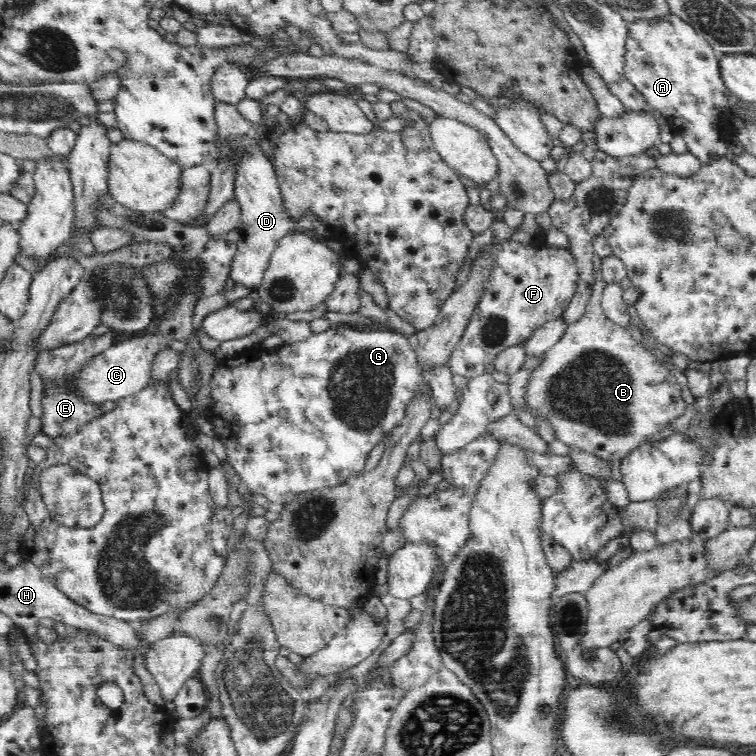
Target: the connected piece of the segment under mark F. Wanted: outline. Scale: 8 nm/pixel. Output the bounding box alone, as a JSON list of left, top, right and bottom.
[447,239,578,379]

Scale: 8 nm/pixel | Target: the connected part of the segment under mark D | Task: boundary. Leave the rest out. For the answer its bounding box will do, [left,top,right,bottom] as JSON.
[230,145,302,290]

